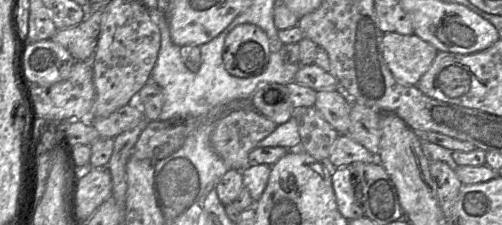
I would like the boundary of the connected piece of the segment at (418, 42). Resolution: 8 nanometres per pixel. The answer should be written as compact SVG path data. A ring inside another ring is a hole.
M386 33L383 36L383 57L400 82L416 86L429 69L438 50L417 35Z

